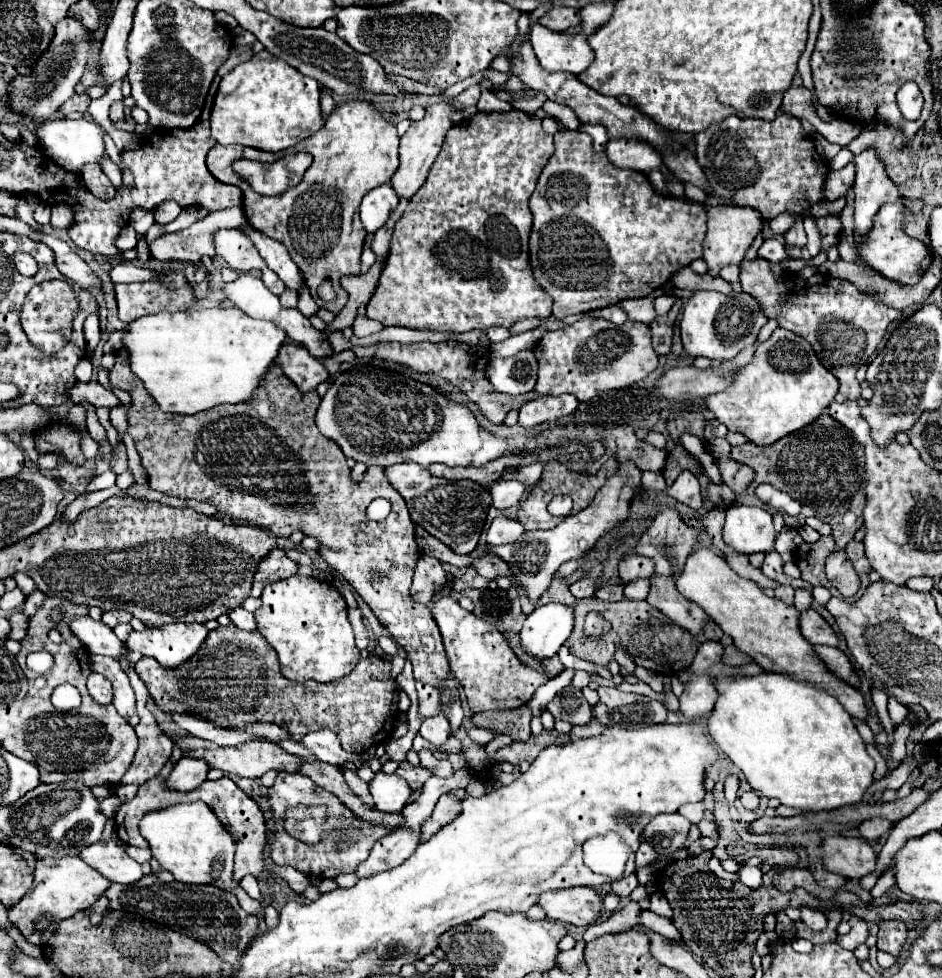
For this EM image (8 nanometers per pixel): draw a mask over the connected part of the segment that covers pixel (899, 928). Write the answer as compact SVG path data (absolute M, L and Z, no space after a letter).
M883 920L879 922L879 934L877 934L877 948L883 952L889 952L891 956L899 958L903 944L907 940L907 926L901 920Z

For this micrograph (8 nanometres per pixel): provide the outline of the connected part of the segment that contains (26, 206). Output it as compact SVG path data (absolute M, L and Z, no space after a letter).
M19 200L19 206L17 206L17 218L23 220L25 224L29 224L35 232L41 232L41 226L33 220L33 208L37 206L39 200Z

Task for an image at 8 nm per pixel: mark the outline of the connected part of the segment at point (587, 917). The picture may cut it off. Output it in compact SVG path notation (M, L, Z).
M567 888L557 892L545 892L539 898L539 904L545 908L547 918L573 926L589 926L597 922L603 914L601 898L593 888Z

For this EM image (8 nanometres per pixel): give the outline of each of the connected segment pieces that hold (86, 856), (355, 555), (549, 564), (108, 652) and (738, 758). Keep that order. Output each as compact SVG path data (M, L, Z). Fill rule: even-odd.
M117 834L109 840L95 842L79 852L79 856L99 874L119 884L133 884L141 878L141 864L137 864L123 848Z
M125 350L117 352L117 362L109 374L109 380L113 388L121 388L131 394L131 406L127 410L129 434L137 444L143 466L149 474L149 486L153 490L177 498L209 502L231 516L231 520L253 522L255 526L267 528L283 538L289 538L297 528L301 528L305 536L321 540L321 558L345 576L345 580L375 612L377 620L389 630L393 640L403 646L413 664L413 678L439 686L439 682L449 676L449 662L439 628L435 626L429 608L413 602L409 596L419 548L415 542L415 524L409 518L407 504L403 502L403 496L387 482L385 470L379 466L371 466L363 482L351 482L345 454L315 426L315 412L321 402L317 390L301 392L287 376L283 376L279 366L273 364L267 368L267 374L263 374L261 396L253 396L251 402L221 404L195 416L181 416L167 414L155 404L143 382L131 372L129 354ZM375 498L387 498L391 502L391 512L381 522L373 522L365 514L367 504L371 504Z
M631 462L621 464L619 472L607 480L607 484L597 492L595 500L585 510L567 516L553 530L547 532L529 530L523 534L523 538L519 538L519 542L497 546L493 548L493 552L507 562L511 574L517 578L517 584L523 588L525 596L531 602L537 602L551 586L551 580L563 562L583 556L601 536L605 536L613 528L619 528L629 518L629 502L639 488L641 488L641 470Z
M75 618L71 622L71 630L83 642L89 654L109 656L115 658L117 662L121 660L123 642L113 634L113 630L107 624L95 622L91 618Z
M783 672L719 676L715 678L715 688L719 698L707 720L709 736L741 768L753 790L759 790L767 798L777 798L785 806L811 812L853 806L863 798L863 792L873 782L875 762L867 754L853 718L835 696Z

